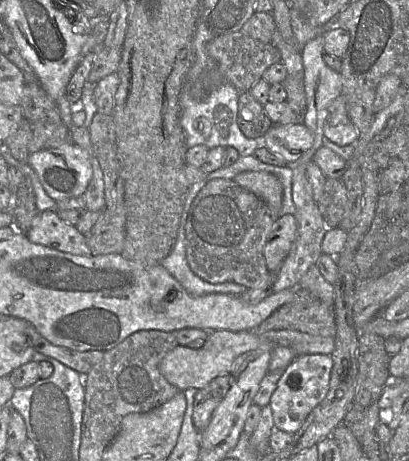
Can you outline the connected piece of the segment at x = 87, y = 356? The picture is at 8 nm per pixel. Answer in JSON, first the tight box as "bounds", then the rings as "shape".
{"bounds":[27,325,104,374],"shape":[[[32,325],[27,327],[27,335],[37,353],[57,359],[79,374],[87,374],[104,357],[103,351],[75,351],[54,345],[42,337]]]}

